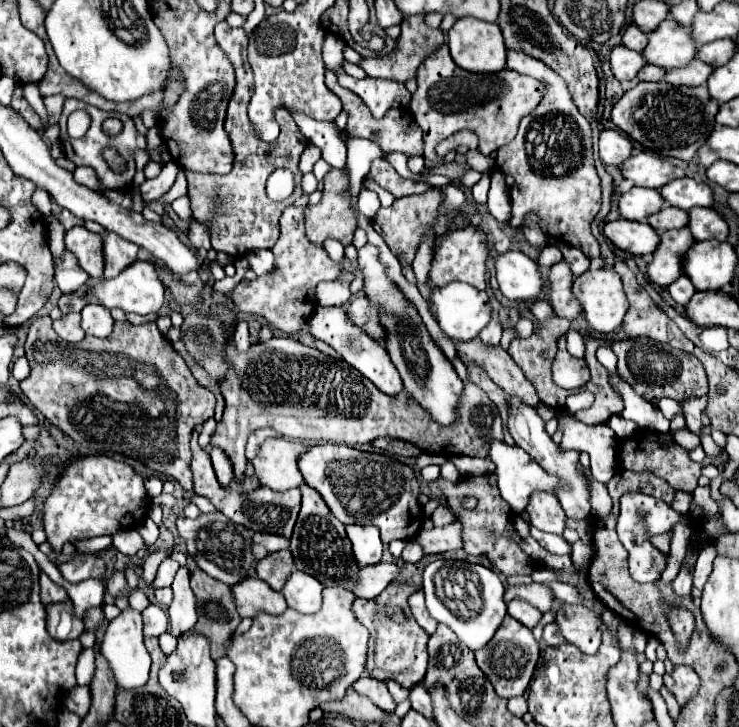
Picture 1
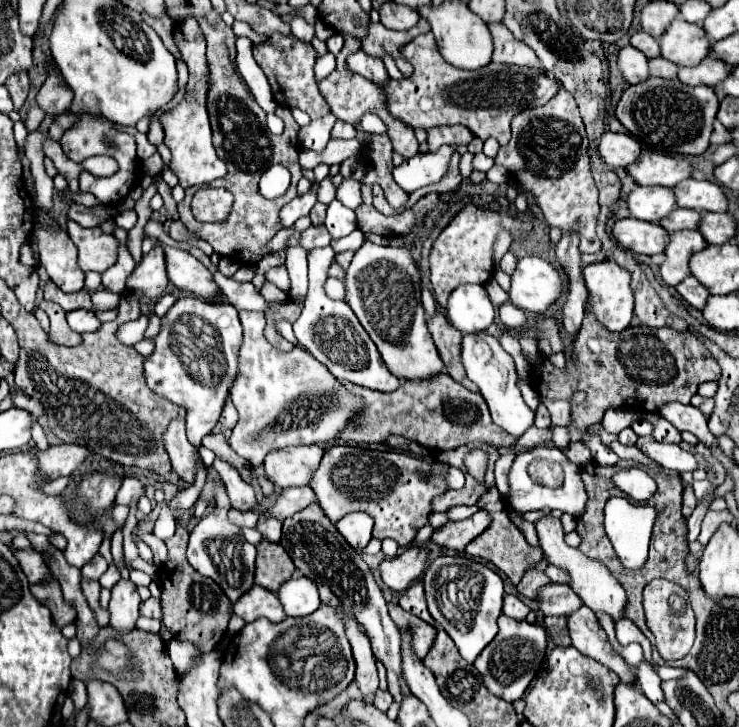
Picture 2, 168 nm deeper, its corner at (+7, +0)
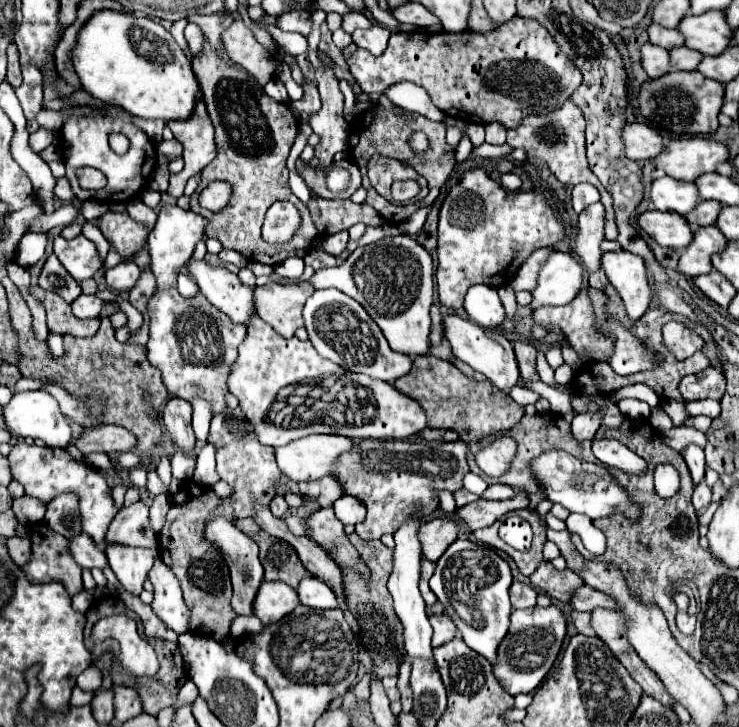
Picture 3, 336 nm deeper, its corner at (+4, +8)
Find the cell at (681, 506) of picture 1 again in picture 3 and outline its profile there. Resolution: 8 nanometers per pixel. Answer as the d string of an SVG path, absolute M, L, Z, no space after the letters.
M698 483L694 487L694 493L692 493L692 505L694 505L694 509L700 509L700 507L708 505L710 503L710 497L712 497L710 487L706 483Z

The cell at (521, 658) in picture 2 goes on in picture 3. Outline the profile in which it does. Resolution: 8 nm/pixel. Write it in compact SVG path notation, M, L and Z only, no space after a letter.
M554 605L546 609L532 607L532 609L512 611L508 637L504 637L504 641L500 643L496 663L492 663L494 677L510 695L532 693L546 677L550 667L554 665L554 659L558 657L564 635L566 635L566 619L562 611Z

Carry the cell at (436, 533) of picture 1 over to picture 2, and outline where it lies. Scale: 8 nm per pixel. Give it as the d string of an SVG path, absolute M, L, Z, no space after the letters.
M477 511L469 519L463 521L449 521L443 527L435 529L431 541L439 547L463 551L467 543L471 543L477 535L481 535L491 525L491 515L487 511Z

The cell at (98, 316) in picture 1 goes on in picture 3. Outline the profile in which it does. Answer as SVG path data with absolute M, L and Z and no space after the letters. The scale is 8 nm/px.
M80 295L72 303L72 313L76 319L92 319L98 317L102 309L102 301L96 295Z

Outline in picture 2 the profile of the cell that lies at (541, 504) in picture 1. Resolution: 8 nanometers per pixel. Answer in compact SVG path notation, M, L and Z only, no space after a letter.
M545 515L541 521L535 523L537 527L537 537L539 537L539 545L545 553L545 559L567 571L569 575L569 585L571 589L585 601L585 605L589 609L593 609L595 613L605 613L611 617L613 623L617 623L623 615L625 615L625 607L627 607L627 593L625 589L621 587L621 583L615 579L613 573L609 573L609 569L601 563L601 561L595 561L595 559L589 559L585 557L579 549L575 547L569 547L563 539L563 527L561 527L561 521L557 517L551 517L551 515Z

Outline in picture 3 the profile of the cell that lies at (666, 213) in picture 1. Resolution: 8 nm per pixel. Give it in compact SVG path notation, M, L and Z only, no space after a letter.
M700 201L700 205L696 205L696 209L692 209L692 213L686 213L684 219L688 221L688 225L692 229L714 225L720 207L722 205L718 201Z

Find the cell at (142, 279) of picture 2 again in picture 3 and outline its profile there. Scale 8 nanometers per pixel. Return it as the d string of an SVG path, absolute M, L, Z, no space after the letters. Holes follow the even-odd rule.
M164 205L158 213L156 227L148 235L150 269L155 277L157 290L148 303L150 315L150 339L148 339L148 361L160 369L164 387L170 395L194 401L196 397L212 405L212 415L222 413L228 395L228 373L236 363L236 349L246 337L246 327L228 321L210 301L198 293L190 299L178 295L176 280L180 269L192 257L194 245L204 237L206 219L184 211L176 205ZM208 329L208 331L206 331ZM190 337L198 337L198 347Z

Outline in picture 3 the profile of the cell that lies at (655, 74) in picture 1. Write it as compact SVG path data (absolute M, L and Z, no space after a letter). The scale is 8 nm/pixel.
M676 47L670 49L670 61L672 61L672 69L676 71L694 71L700 63L702 55L698 51L692 51L688 47Z

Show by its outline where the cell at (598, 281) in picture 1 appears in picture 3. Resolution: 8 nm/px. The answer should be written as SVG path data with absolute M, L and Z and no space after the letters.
M612 251L602 255L602 269L620 295L630 319L640 319L650 305L650 285L644 261L628 251Z

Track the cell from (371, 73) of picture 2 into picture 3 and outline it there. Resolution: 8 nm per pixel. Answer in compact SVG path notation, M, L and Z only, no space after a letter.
M372 25L370 29L356 29L352 39L358 47L364 47L366 51L370 51L372 55L380 55L384 53L386 45L388 45L388 37L390 37L390 31L388 29L382 29L378 25Z

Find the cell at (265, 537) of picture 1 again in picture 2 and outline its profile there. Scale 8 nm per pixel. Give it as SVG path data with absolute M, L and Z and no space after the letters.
M261 515L259 517L259 523L257 523L257 529L261 531L263 539L267 541L273 541L277 543L281 539L281 521L277 517L271 517L271 515Z

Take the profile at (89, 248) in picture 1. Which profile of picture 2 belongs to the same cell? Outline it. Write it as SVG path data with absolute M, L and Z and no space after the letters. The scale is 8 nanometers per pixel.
M69 221L67 233L79 249L79 267L85 273L87 271L103 273L105 269L109 269L117 261L119 241L113 235L103 233L101 227L87 227L85 229L79 223Z

